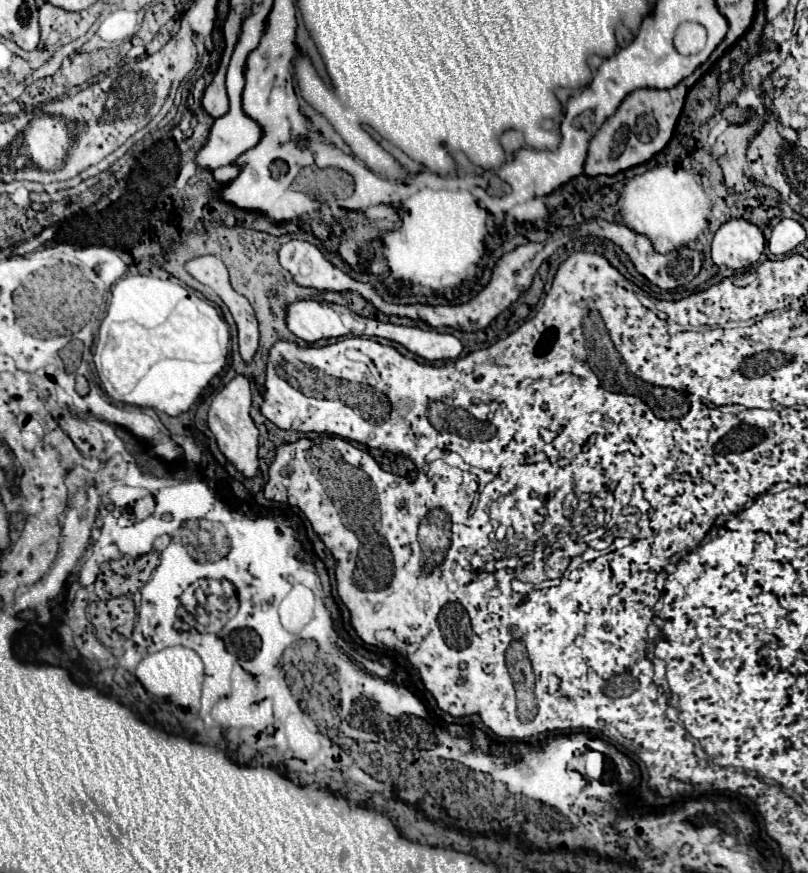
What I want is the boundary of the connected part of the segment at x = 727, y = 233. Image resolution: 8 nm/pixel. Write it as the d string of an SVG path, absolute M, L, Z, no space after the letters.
M734 218L724 222L714 234L712 262L716 266L742 270L760 260L764 246L764 234L756 224L744 218Z

